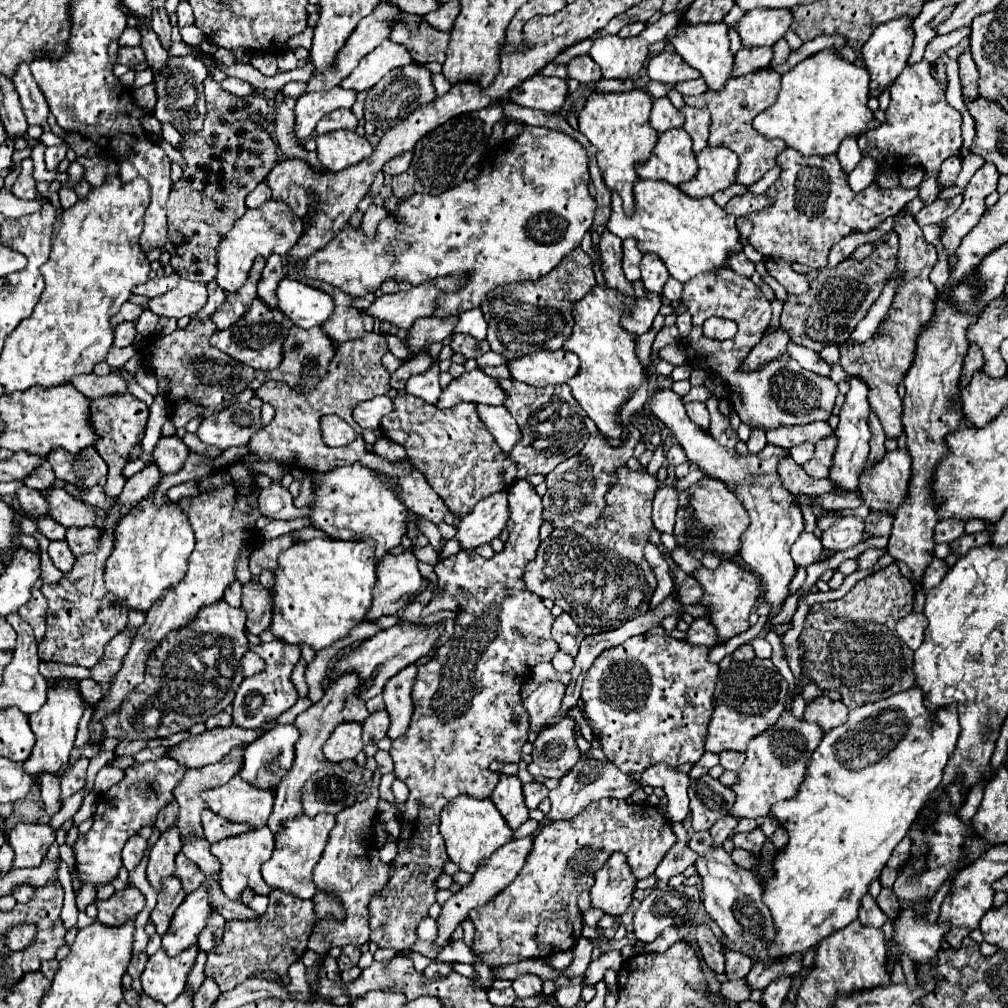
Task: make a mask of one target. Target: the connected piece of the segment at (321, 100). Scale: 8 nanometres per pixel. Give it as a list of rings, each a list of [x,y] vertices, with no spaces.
[[[332,88],[326,92],[308,92],[302,98],[298,98],[296,104],[296,134],[300,140],[306,140],[316,130],[316,124],[322,116],[328,112],[334,112],[338,108],[352,108],[356,102],[358,92],[346,90],[346,88]]]

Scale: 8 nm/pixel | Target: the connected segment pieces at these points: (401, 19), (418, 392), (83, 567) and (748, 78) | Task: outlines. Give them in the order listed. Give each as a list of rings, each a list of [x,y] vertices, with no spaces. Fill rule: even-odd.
[[[416,14],[398,16],[390,40],[404,44],[416,62],[444,62],[444,52],[448,48],[450,34],[438,32],[416,18]]]
[[[434,362],[424,374],[412,376],[406,382],[406,392],[416,398],[422,398],[430,404],[436,404],[436,400],[440,398],[440,392],[442,392],[442,388],[438,384],[438,364]]]
[[[148,464],[144,470],[136,472],[132,478],[128,478],[122,494],[120,494],[120,504],[122,508],[114,508],[108,512],[108,518],[104,522],[106,534],[102,536],[102,544],[96,552],[84,554],[76,558],[74,568],[64,574],[64,578],[58,584],[44,584],[40,590],[48,592],[48,612],[46,612],[46,636],[38,644],[38,656],[42,660],[52,660],[52,662],[62,662],[62,664],[78,664],[92,668],[100,662],[100,656],[104,656],[104,644],[116,636],[116,632],[126,628],[128,622],[128,610],[120,606],[116,596],[106,590],[102,574],[104,574],[104,562],[112,552],[112,532],[116,528],[116,522],[128,512],[128,508],[136,506],[152,488],[156,488],[160,482],[160,468],[156,464]],[[96,592],[106,592],[106,602],[102,596]]]
[[[762,68],[758,72],[728,80],[726,88],[720,92],[706,90],[700,96],[684,96],[684,102],[688,106],[706,108],[712,114],[708,144],[710,146],[726,146],[738,154],[738,158],[740,158],[740,168],[738,168],[738,176],[736,176],[738,184],[750,186],[750,184],[758,182],[776,164],[776,156],[786,148],[784,140],[764,138],[764,136],[760,136],[760,132],[756,132],[752,128],[752,120],[764,108],[768,108],[776,102],[776,96],[780,92],[780,80],[782,80],[782,76],[776,74],[772,68]]]

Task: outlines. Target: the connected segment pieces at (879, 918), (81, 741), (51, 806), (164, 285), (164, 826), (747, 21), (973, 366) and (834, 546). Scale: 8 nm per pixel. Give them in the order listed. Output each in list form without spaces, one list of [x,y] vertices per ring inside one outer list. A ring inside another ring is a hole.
[[[868,894],[868,896],[864,896],[864,900],[862,900],[858,920],[860,920],[864,926],[882,928],[882,926],[888,922],[888,916],[886,916],[886,914],[880,910],[880,906],[876,904],[876,900],[874,900],[874,898]]]
[[[86,708],[82,720],[80,720],[80,728],[78,728],[78,736],[76,736],[76,748],[84,748],[88,746],[90,742],[90,730],[88,730],[88,724],[90,724],[90,714],[92,714],[92,708]]]
[[[40,774],[40,788],[42,788],[42,802],[46,804],[46,812],[54,816],[60,810],[60,782],[48,774]]]
[[[174,270],[170,276],[164,276],[164,278],[154,278],[154,280],[148,280],[146,284],[140,284],[136,286],[132,292],[134,294],[144,294],[148,298],[156,298],[172,288],[176,288],[176,282],[180,282],[180,274]]]
[[[174,800],[174,802],[168,804],[166,808],[162,808],[160,814],[158,814],[156,828],[160,830],[160,834],[164,834],[166,830],[170,830],[170,828],[176,824],[176,818],[178,818],[178,804],[176,804],[176,800]]]
[[[750,10],[734,26],[742,38],[742,46],[774,46],[792,24],[792,10]]]
[[[970,344],[968,346],[968,352],[966,352],[966,358],[964,358],[964,368],[962,368],[962,376],[960,376],[960,382],[958,382],[958,388],[966,388],[966,384],[970,382],[972,374],[978,372],[982,368],[982,352],[976,344]]]
[[[846,516],[840,518],[834,526],[830,526],[822,534],[822,544],[828,550],[834,552],[844,552],[846,548],[854,548],[862,542],[864,536],[864,520],[856,516]]]

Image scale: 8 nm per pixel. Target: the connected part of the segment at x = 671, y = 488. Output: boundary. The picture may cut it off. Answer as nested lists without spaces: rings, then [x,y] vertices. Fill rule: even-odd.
[[[666,484],[654,496],[654,512],[652,512],[654,526],[660,532],[672,534],[676,510],[678,510],[678,490],[674,484]]]

